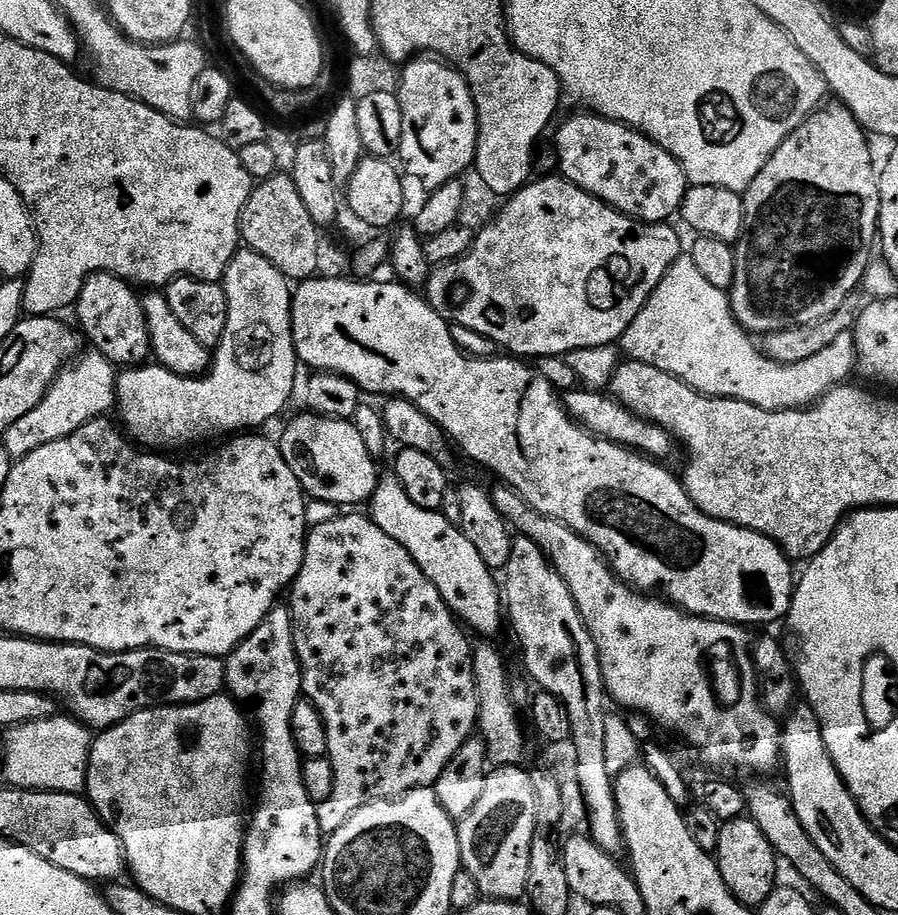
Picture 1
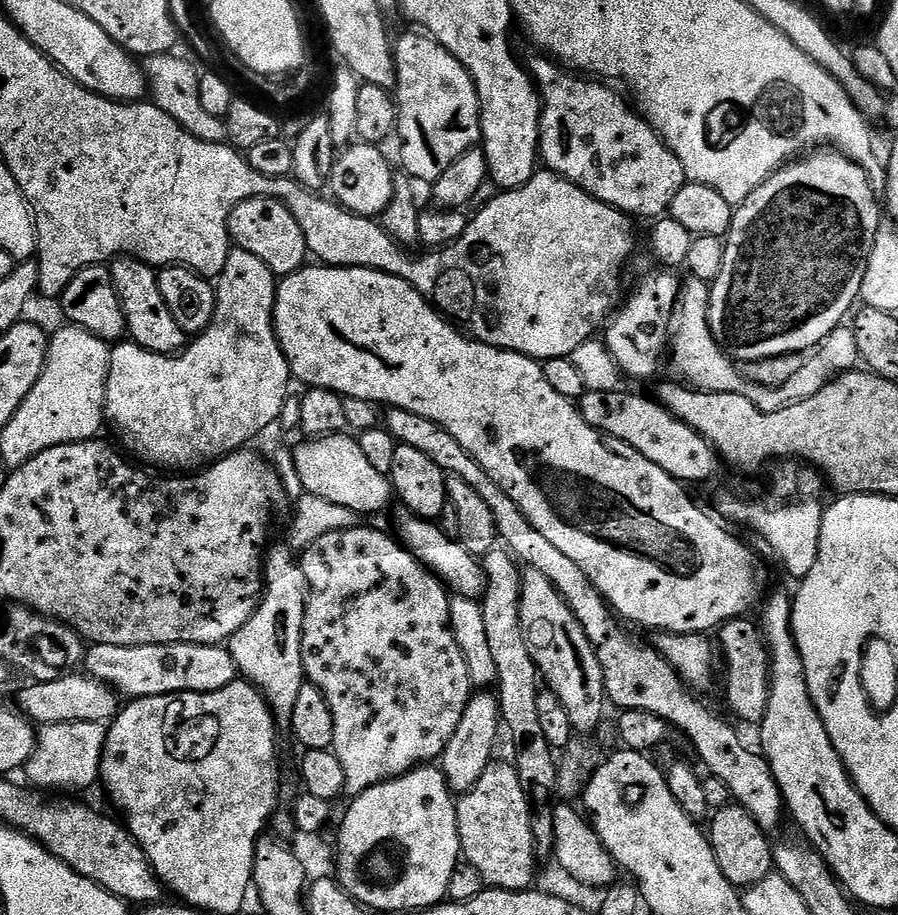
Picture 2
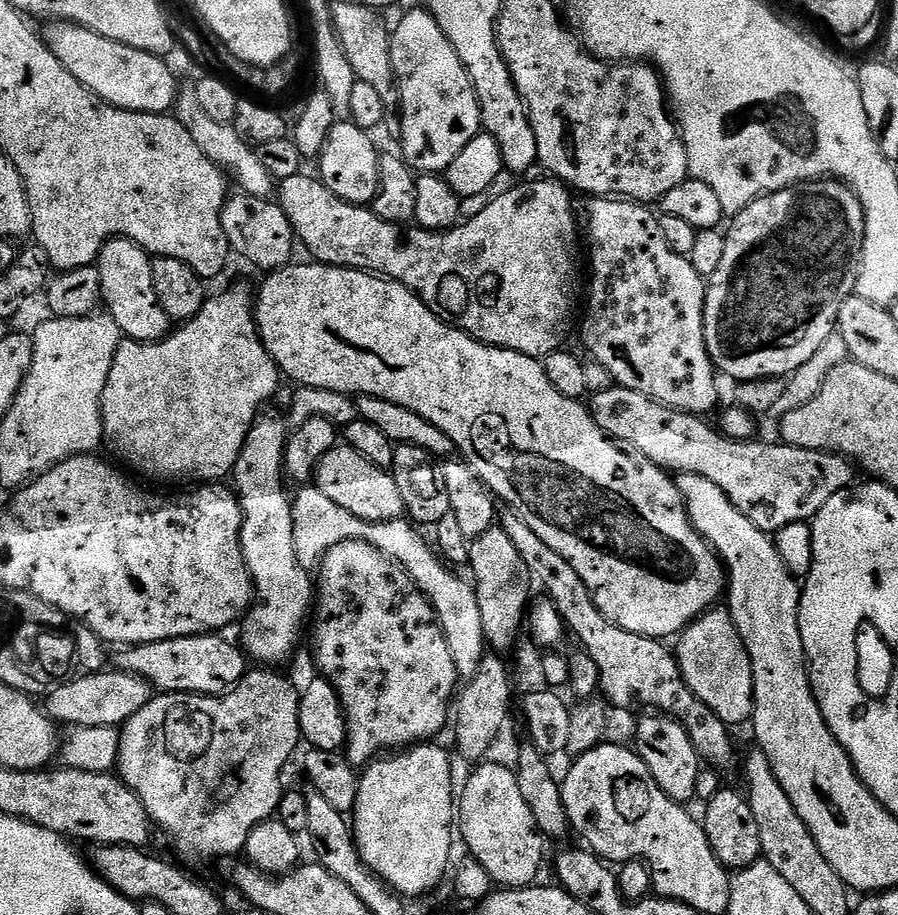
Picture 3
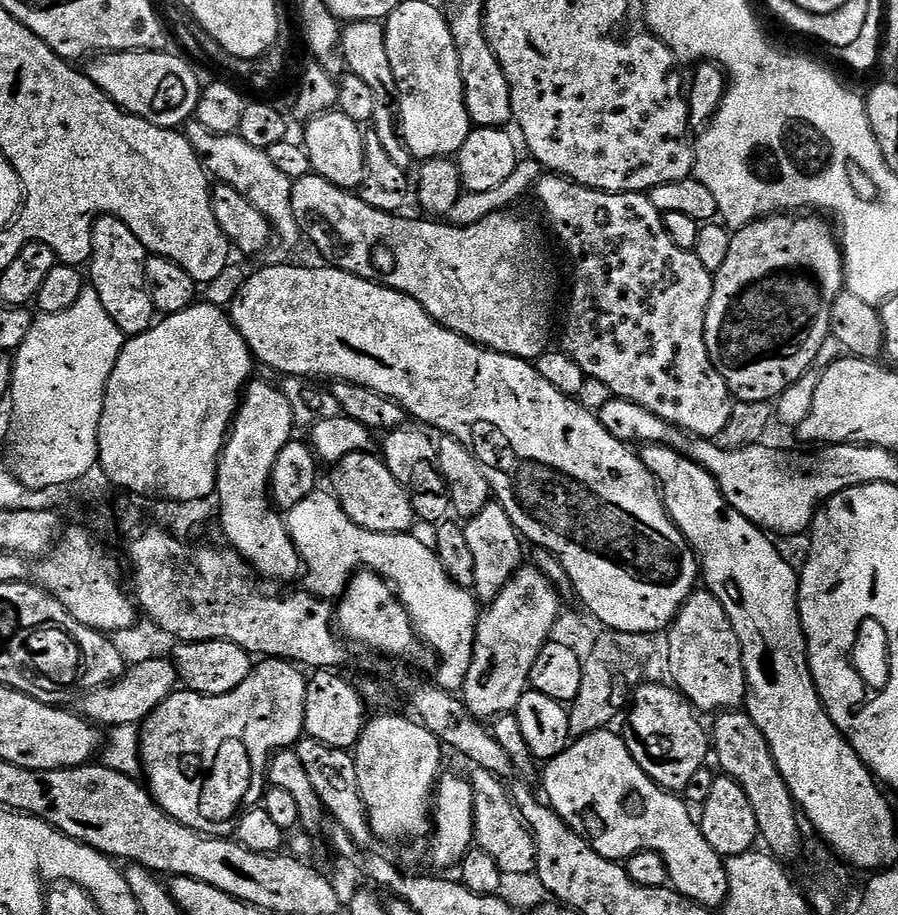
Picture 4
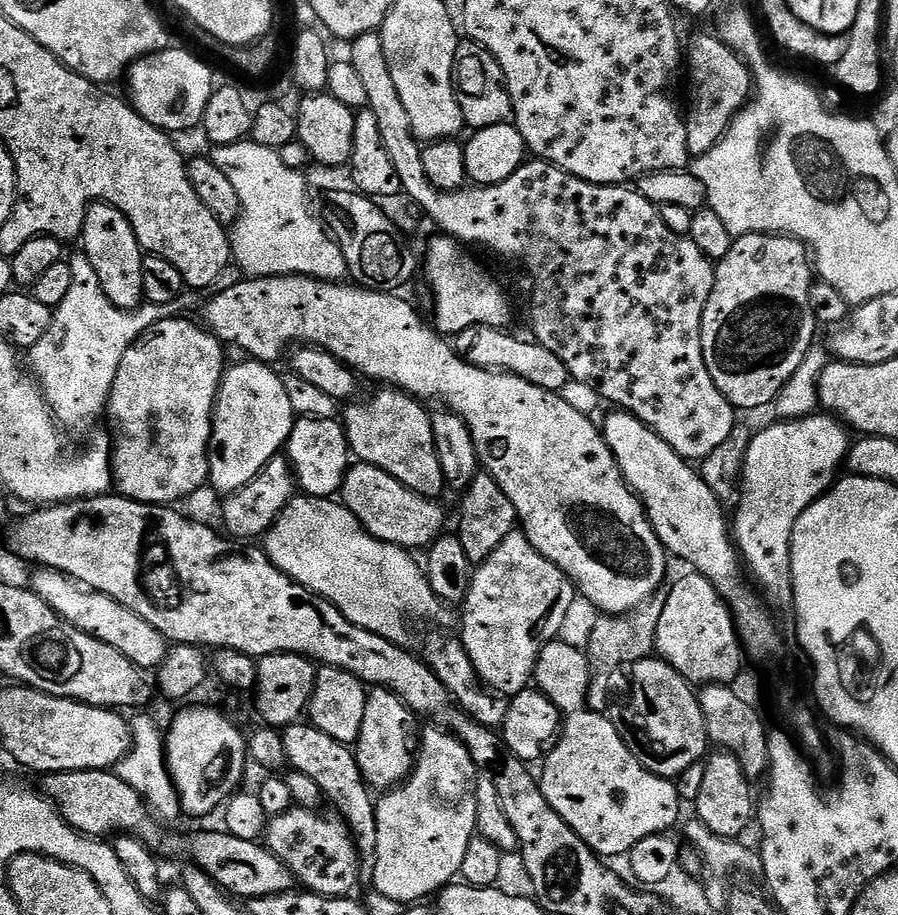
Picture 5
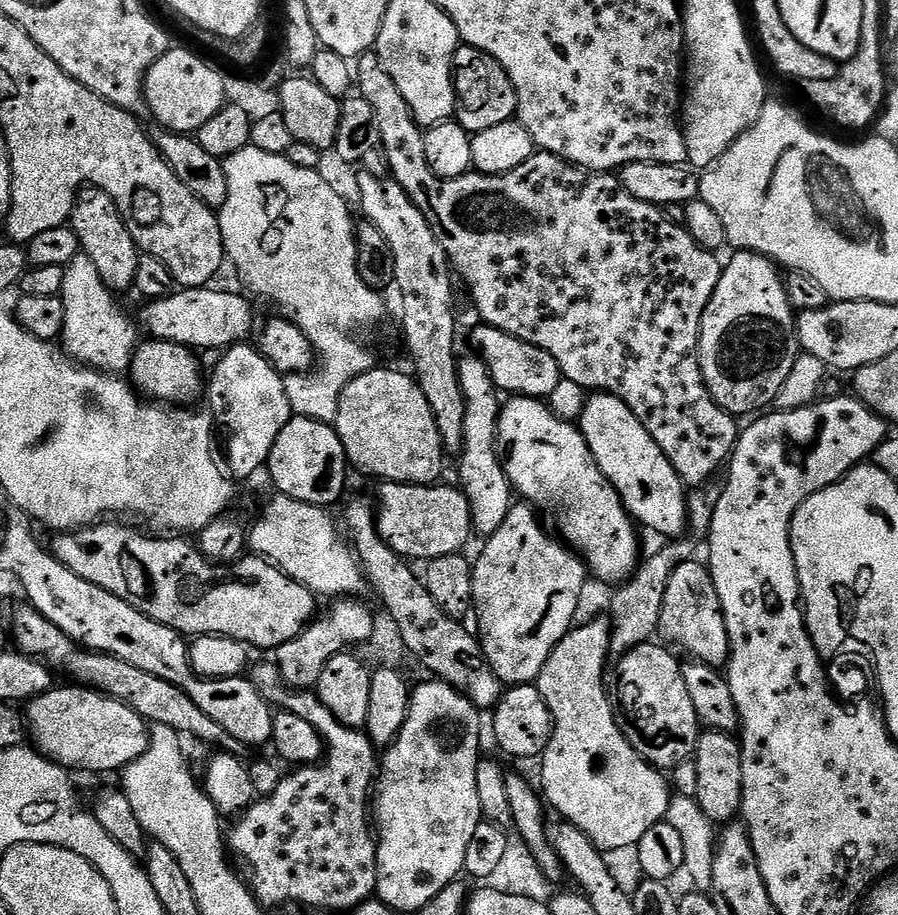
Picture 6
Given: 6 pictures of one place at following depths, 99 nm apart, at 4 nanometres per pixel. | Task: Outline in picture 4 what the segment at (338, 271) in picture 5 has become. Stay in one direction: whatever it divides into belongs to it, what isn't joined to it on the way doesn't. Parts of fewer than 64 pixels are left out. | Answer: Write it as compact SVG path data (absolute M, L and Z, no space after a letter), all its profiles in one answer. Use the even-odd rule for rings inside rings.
M194 118L186 125L186 135L209 177L215 178L221 184L229 184L234 190L238 190L238 194L245 196L267 218L277 237L281 236L284 240L301 239L301 230L292 213L293 181L276 169L265 149L250 146L250 142L243 140L239 134L214 134Z

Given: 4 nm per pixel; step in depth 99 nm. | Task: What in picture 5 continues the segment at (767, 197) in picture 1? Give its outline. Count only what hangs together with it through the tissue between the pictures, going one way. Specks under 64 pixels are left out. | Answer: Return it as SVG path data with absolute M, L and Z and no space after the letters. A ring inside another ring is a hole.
M755 232L735 237L730 246L730 254L726 254L726 258L718 261L715 270L714 290L710 290L710 302L706 302L706 310L702 314L702 354L706 358L706 370L710 370L710 378L714 378L714 386L718 386L718 390L732 403L733 408L737 410L764 408L767 404L769 407L782 390L782 386L786 386L790 374L794 374L794 370L798 370L798 366L802 366L802 358L806 358L806 354L812 349L812 345L817 339L818 321L814 310L810 310L810 290L814 283L814 264L810 259L810 253L800 241L795 240L792 236Z

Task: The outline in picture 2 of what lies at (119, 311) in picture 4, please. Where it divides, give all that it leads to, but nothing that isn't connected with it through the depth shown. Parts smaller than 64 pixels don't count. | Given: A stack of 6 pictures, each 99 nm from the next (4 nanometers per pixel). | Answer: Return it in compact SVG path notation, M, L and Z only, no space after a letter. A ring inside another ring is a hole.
M117 256L111 261L110 271L116 292L120 295L122 310L126 314L127 335L131 343L145 348L147 352L157 352L163 356L183 352L186 347L186 333L182 326L178 326L178 322L174 322L174 314L170 314L166 302L162 299L157 269L151 264L135 260L132 256Z

